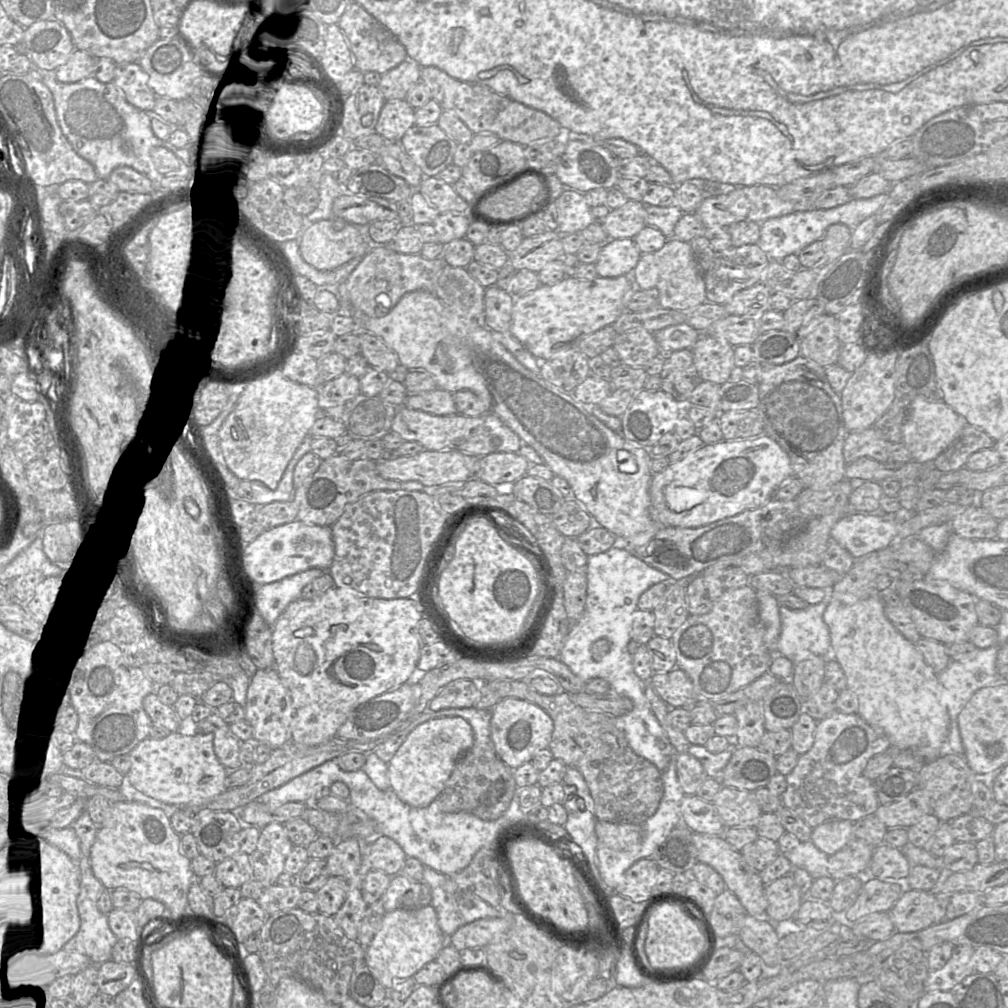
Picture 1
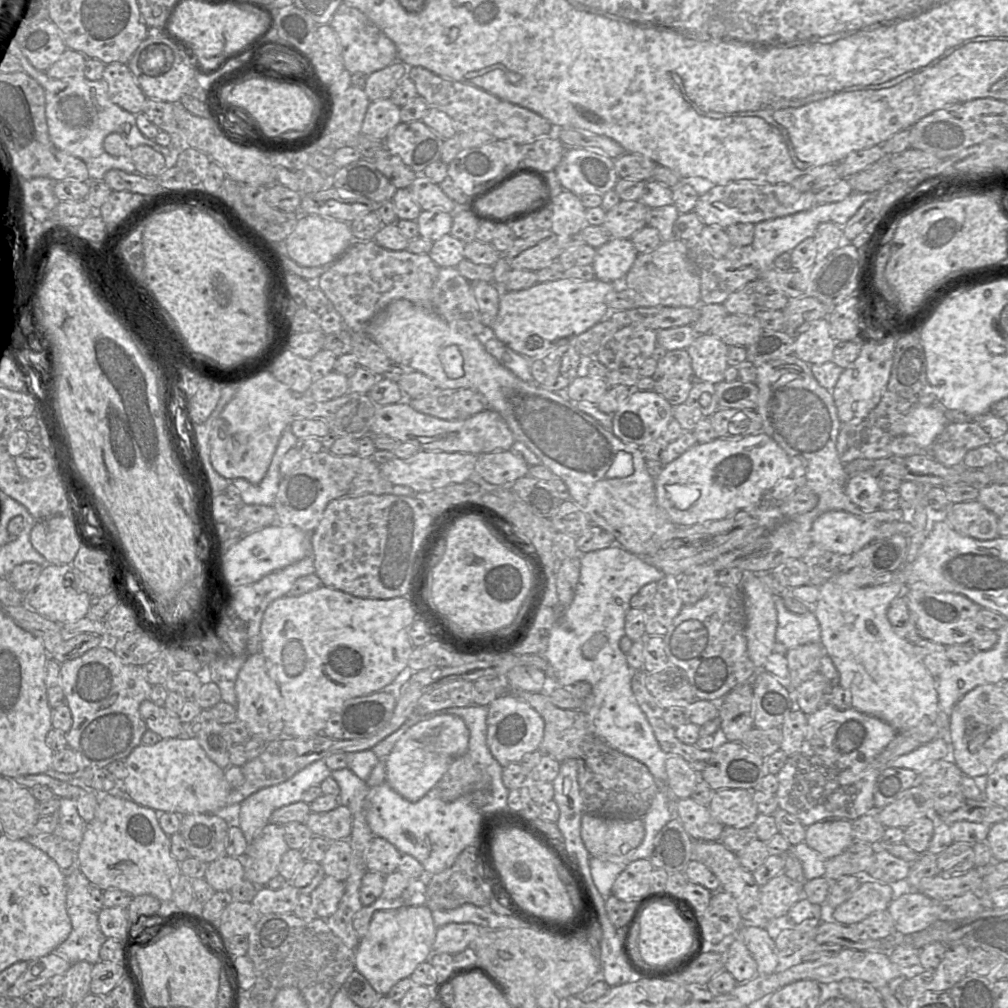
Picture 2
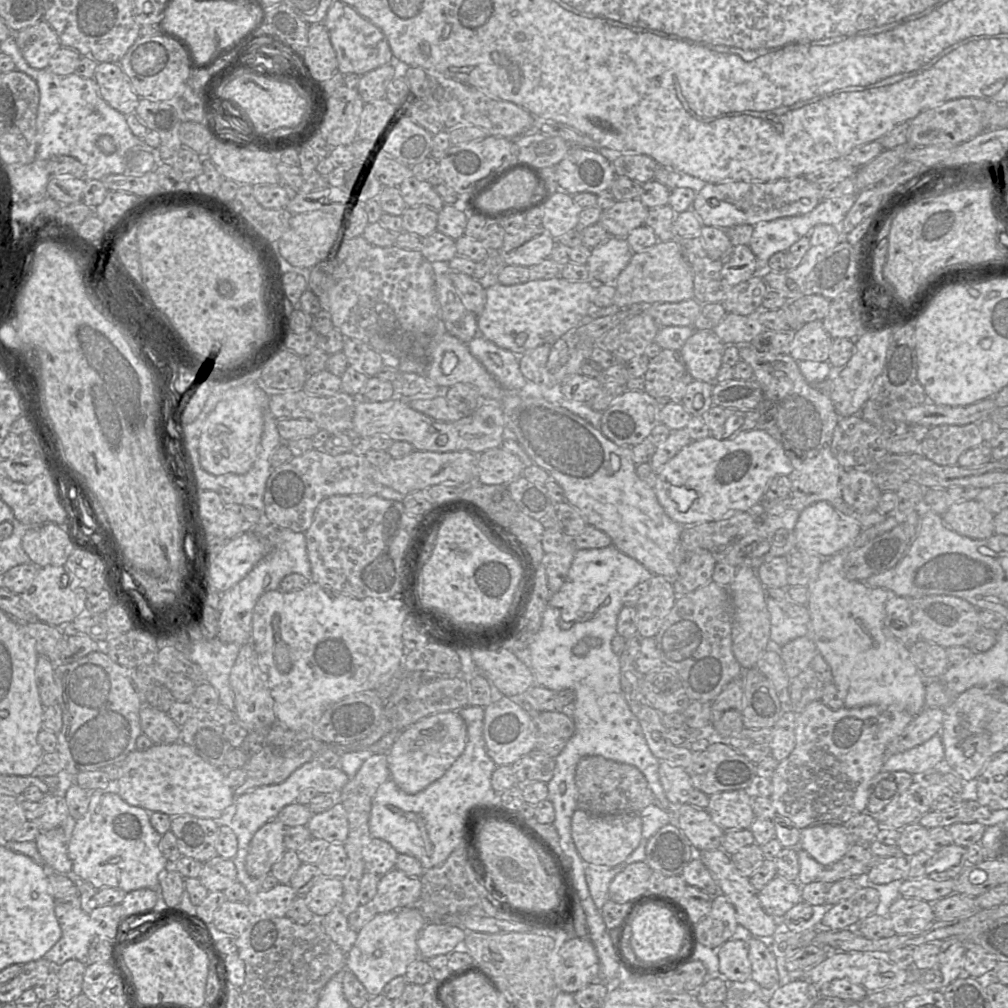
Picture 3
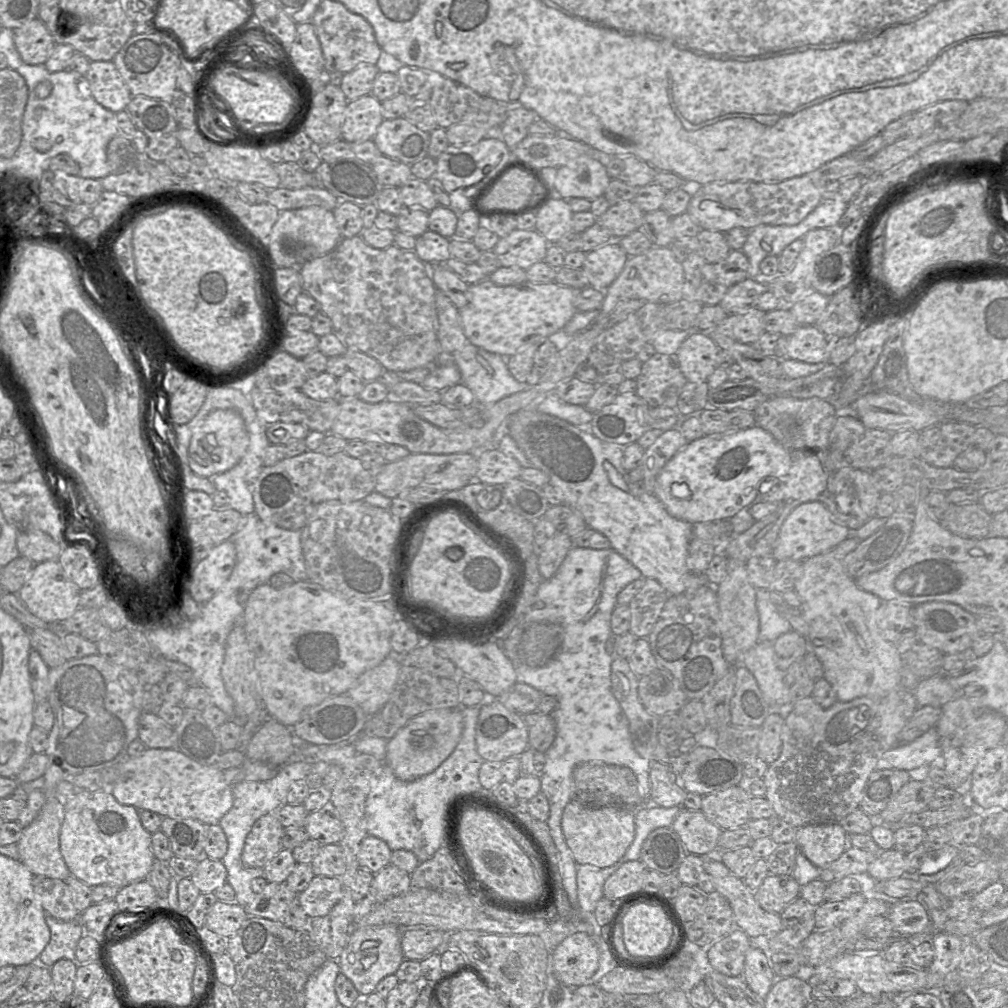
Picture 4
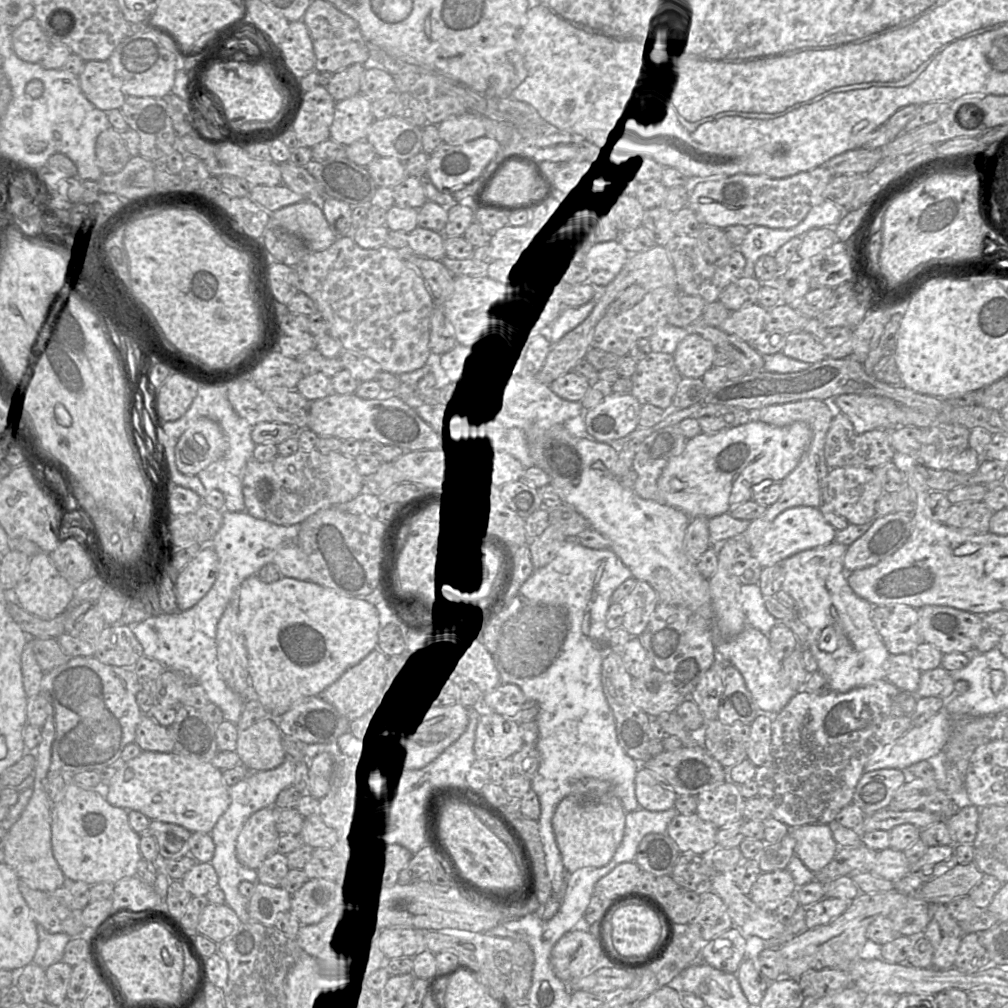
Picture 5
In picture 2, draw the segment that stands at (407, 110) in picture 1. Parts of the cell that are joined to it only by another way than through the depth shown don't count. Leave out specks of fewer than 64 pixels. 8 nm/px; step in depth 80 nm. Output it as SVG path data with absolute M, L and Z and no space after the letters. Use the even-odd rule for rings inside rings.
M391 99L370 102L361 133L378 140L385 140L392 129L401 122L400 107Z

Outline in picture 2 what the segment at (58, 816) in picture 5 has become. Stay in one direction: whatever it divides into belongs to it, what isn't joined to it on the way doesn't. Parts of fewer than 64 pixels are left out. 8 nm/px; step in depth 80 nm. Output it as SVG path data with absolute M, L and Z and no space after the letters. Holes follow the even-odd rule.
M108 792L105 794L98 795L99 801L94 818L89 823L87 823L83 838L80 844L77 846L76 859L79 870L88 879L92 886L97 887L102 891L119 890L126 892L127 894L133 897L138 895L149 894L158 898L161 902L170 902L172 899L173 891L175 889L175 885L177 885L178 878L182 873L180 871L180 862L178 862L171 853L170 836L162 830L158 821L159 814L167 812L156 812L151 808L141 806L126 797L123 793Z

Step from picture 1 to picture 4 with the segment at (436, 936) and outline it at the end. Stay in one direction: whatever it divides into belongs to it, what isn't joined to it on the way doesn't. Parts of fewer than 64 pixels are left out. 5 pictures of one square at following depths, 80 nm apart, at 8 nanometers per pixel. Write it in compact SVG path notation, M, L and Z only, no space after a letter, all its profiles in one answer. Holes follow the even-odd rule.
M394 925L352 927L350 941L337 962L340 973L353 983L361 998L375 992L378 983L395 974L404 961L401 949L402 929Z

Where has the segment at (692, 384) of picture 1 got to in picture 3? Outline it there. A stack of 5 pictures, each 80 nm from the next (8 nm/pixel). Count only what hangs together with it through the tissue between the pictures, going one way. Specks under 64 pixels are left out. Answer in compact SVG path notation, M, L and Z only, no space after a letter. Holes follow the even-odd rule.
M662 350L649 360L643 380L643 391L661 406L681 404L688 385L694 381L681 352L674 350Z

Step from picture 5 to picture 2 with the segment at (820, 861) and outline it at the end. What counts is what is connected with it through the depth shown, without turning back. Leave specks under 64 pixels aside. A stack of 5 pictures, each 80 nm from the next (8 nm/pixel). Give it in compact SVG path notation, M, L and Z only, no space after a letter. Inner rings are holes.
M821 821L806 827L804 843L826 860L843 853L854 842L852 822Z

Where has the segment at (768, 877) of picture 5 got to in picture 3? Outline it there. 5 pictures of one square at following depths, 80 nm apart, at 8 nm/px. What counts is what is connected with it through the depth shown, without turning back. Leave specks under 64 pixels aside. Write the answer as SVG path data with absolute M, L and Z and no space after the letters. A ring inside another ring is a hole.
M776 876L758 891L758 898L767 914L775 919L782 919L790 909L802 901L801 887L798 882Z

